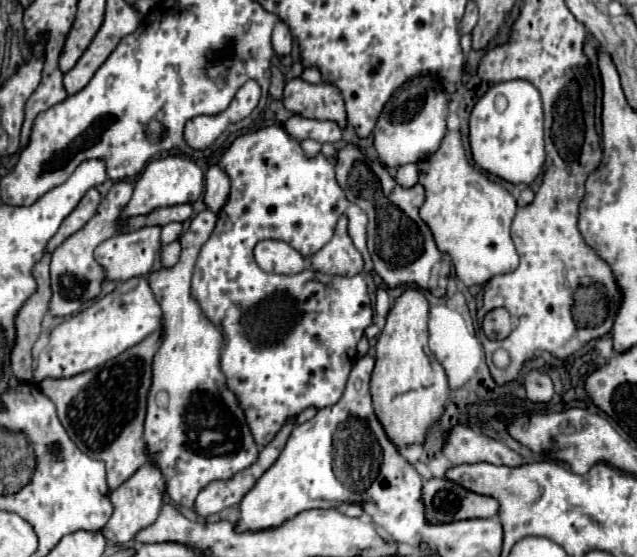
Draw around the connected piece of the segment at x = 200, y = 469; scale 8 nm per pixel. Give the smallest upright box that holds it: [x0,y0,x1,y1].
[145,208,259,508]

